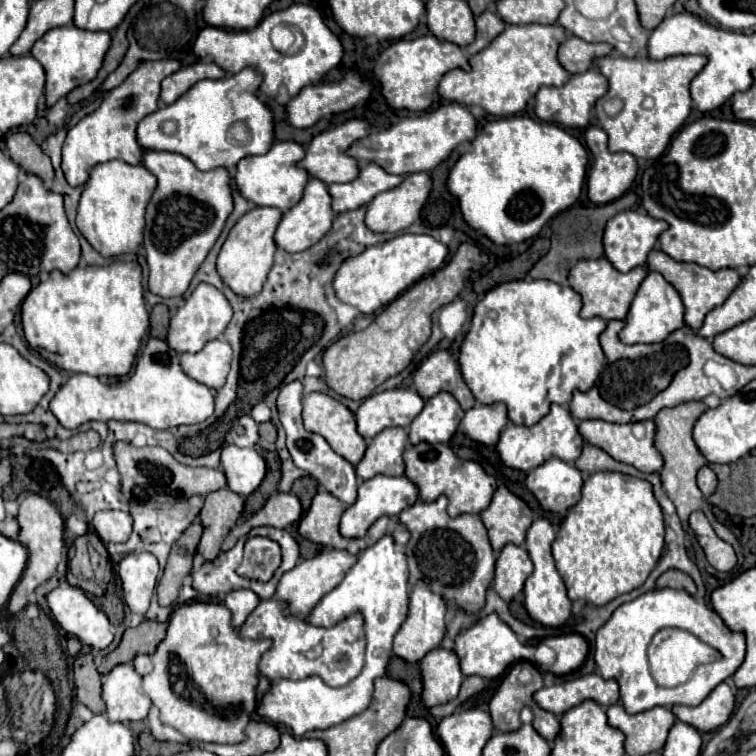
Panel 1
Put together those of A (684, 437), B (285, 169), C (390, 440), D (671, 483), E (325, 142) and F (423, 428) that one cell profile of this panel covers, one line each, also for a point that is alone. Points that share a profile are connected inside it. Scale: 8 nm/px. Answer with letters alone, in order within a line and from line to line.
A D
B
C
E
F

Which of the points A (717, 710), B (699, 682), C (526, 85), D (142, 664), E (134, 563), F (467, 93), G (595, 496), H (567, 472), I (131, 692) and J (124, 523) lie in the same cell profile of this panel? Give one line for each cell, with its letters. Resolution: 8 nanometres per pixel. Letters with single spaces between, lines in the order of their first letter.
A
B
C F
D
E
G
H
I
J

